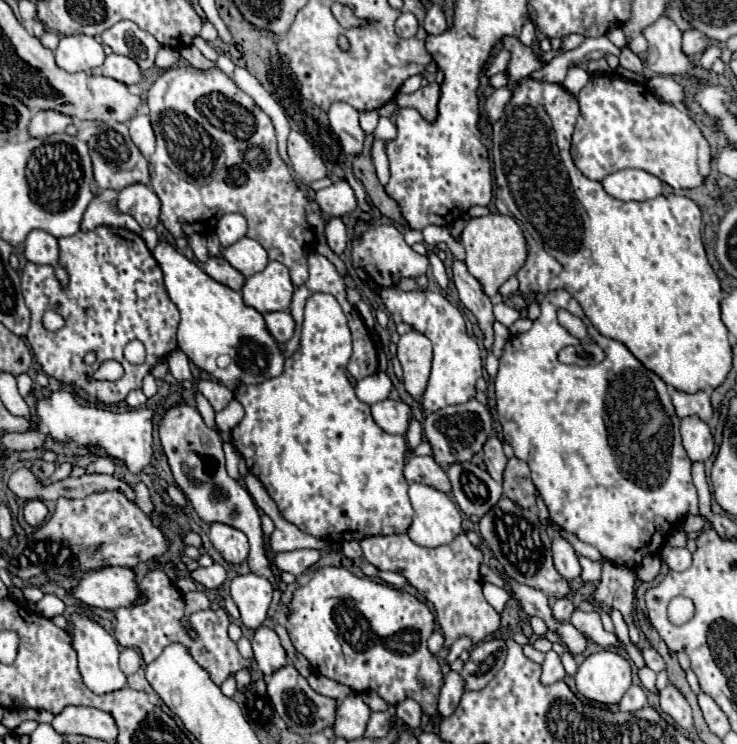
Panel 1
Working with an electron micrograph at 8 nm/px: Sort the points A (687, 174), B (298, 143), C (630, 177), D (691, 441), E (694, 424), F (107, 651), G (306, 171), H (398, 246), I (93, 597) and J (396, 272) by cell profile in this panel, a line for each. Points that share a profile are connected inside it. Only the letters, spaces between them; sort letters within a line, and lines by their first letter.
A
B G
C
D E
F
H J
I

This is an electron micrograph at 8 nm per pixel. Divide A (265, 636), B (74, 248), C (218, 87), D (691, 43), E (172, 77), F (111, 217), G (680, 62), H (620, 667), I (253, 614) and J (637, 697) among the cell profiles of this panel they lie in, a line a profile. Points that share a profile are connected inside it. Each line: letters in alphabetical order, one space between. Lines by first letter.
A
B
C E
D
F
G
H
I
J

